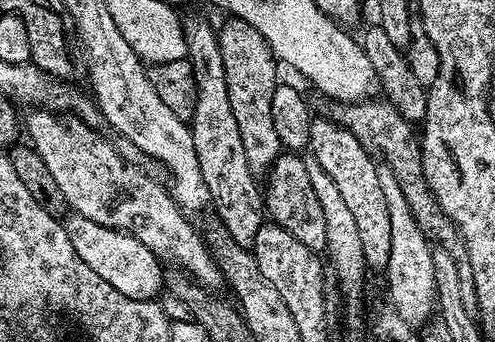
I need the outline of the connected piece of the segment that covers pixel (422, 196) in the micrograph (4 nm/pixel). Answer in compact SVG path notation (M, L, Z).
M364 99L354 107L343 107L337 120L339 124L344 125L352 135L354 135L368 151L374 151L381 158L382 164L389 167L389 171L393 171L393 175L397 179L397 187L401 187L401 195L405 195L405 203L411 209L413 219L417 219L417 227L421 227L421 231L427 240L435 245L443 245L445 251L449 251L449 255L453 255L453 259L457 261L457 275L461 283L461 291L463 298L468 305L474 304L475 294L473 289L473 271L469 268L467 262L467 252L465 245L455 225L441 211L441 207L437 203L437 199L433 199L433 195L429 191L429 187L425 183L425 175L423 174L423 152L420 142L417 140L417 133L413 130L412 122L405 120L389 103L375 101L376 99Z

